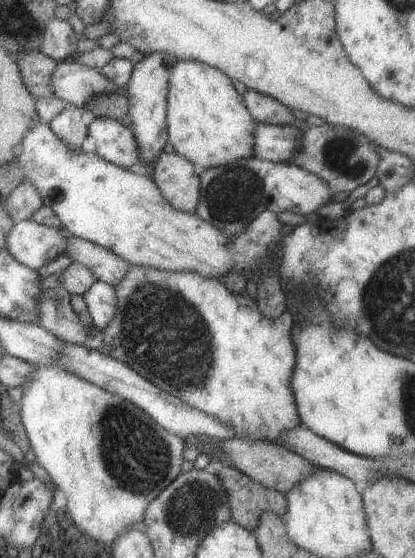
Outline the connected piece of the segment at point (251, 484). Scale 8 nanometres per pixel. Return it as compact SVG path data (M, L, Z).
M223 463L215 471L215 476L225 491L231 519L240 527L252 533L257 528L259 515L264 510L274 512L283 519L285 514L283 493L265 488L237 469Z

